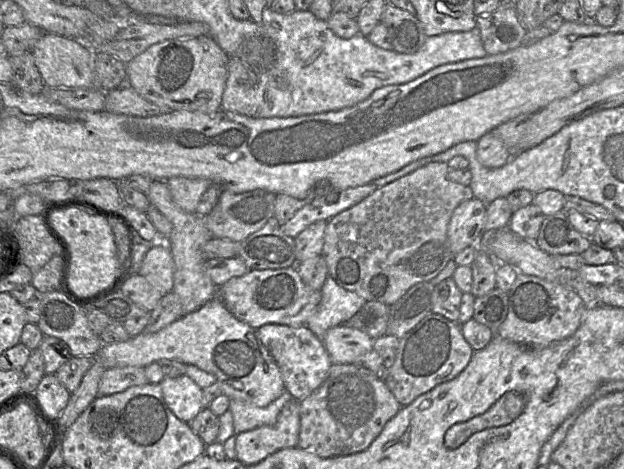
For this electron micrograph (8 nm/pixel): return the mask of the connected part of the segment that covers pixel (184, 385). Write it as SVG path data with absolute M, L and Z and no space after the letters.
M186 374L164 377L159 384L167 406L181 421L190 422L205 407L202 389Z

